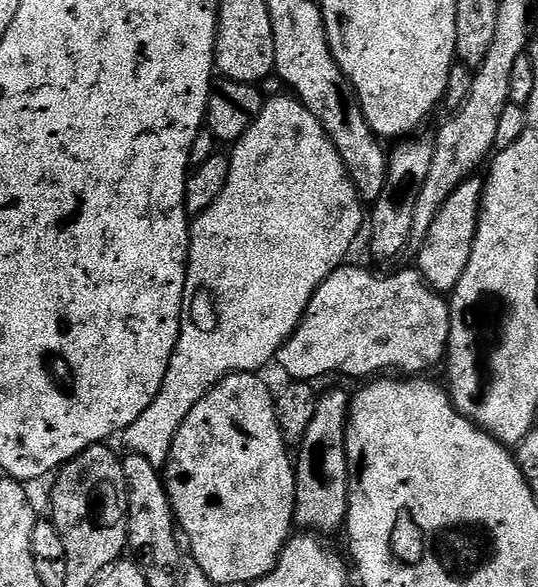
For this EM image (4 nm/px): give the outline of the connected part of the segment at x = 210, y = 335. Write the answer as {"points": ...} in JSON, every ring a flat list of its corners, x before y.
{"points":[[295,97,288,99,272,99,265,106,261,106,260,116,250,125,250,129,241,138,237,139,230,151,230,177,226,181,226,189,222,189,222,197,214,201,202,212,201,215,195,216,190,223,190,234,188,236,188,276,184,286,184,313,180,317,180,336,178,345,170,357,170,365,166,369,166,377,162,381,162,389,158,397,122,433,122,440,128,446,127,450,134,455,146,457,150,465,158,469,163,468,168,461,168,454,172,448,172,439,178,433,184,418,206,397,216,384,221,383,228,375,239,375,241,373,260,373,263,367,275,360,276,354,282,349,282,345,296,331,300,324,300,318,306,313,318,285,330,277,340,267,345,266,348,254,352,251,352,246,356,243,356,238,361,238,362,232,366,227,366,207,362,202,360,195,356,192,356,186,352,184,351,177,348,176,348,166,342,161,338,149,332,143,332,138,324,132,324,126,310,113,304,104]]}

